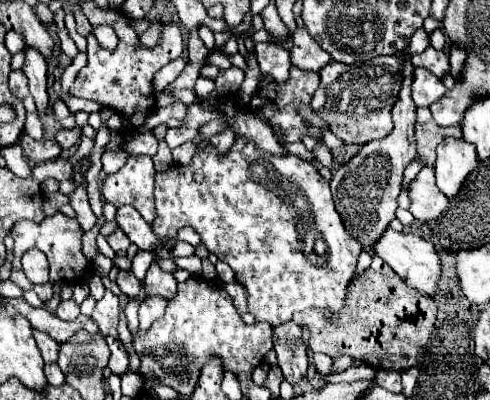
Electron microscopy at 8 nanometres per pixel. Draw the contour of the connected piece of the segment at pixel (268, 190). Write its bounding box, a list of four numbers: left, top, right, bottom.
[152,137,362,327]

